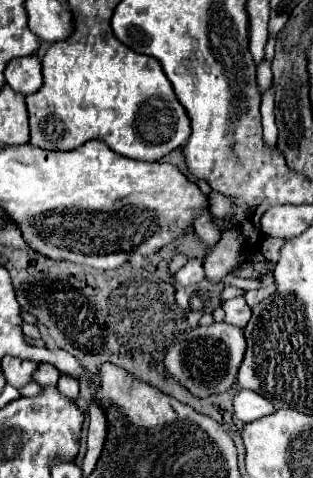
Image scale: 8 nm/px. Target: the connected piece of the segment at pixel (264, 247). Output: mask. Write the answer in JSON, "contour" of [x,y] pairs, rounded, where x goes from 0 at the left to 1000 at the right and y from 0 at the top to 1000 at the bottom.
{"contour":[[[850,498],[831,513],[831,525],[856,544],[888,546],[895,540],[895,525],[911,502],[898,498]]]}

